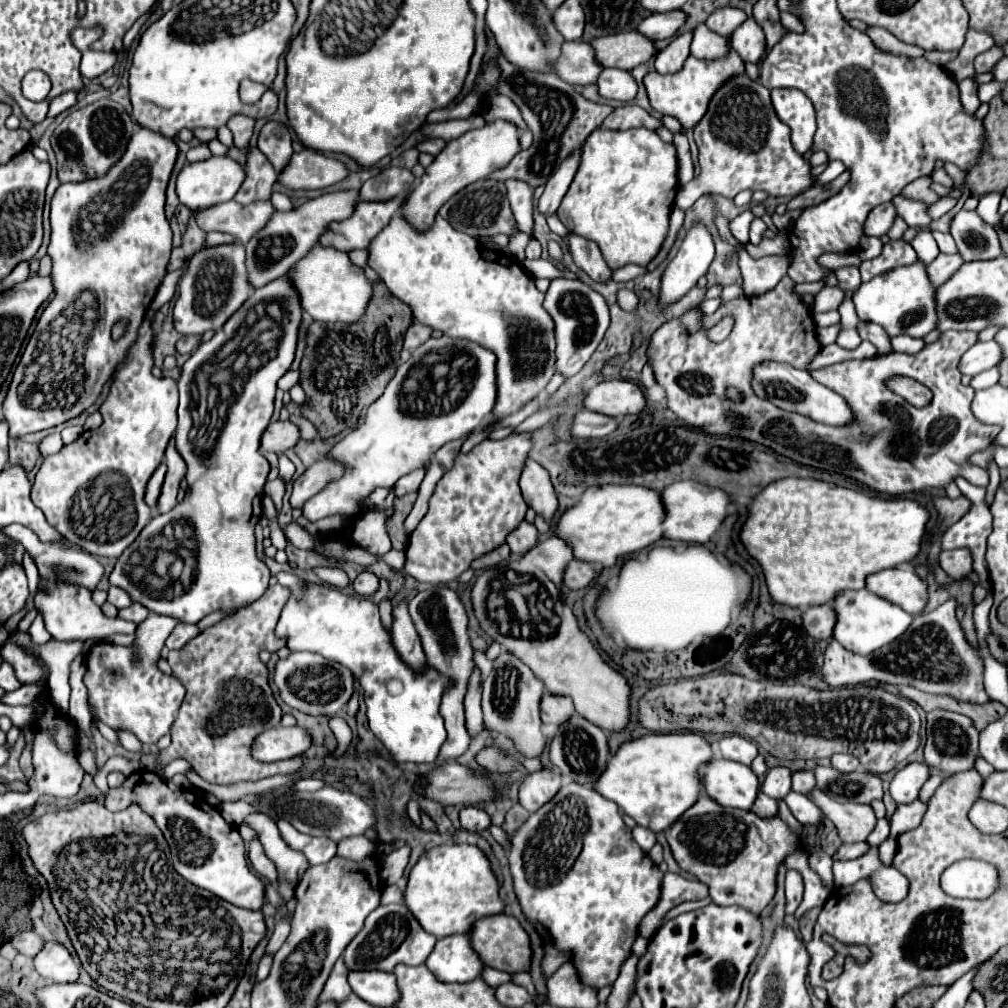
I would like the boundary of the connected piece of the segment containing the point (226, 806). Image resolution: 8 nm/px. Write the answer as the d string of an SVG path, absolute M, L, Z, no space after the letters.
M226 802L220 805L220 812L230 824L240 824L248 814L254 813L255 808L248 804L238 802Z

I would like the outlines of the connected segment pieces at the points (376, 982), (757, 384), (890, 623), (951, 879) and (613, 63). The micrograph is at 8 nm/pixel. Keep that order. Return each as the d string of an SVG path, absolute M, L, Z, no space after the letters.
M350 971L348 983L352 991L370 1005L390 1007L398 999L394 973L384 971Z
M762 363L762 365L758 365L754 369L752 387L754 387L758 397L768 399L776 407L780 407L784 411L794 411L798 415L806 415L808 419L814 419L818 423L824 423L830 427L844 427L844 425L856 423L854 409L850 409L850 405L846 403L846 399L842 399L842 395L820 385L808 371L788 367L786 363Z
M868 589L840 593L834 599L834 609L838 615L838 621L834 627L834 639L838 643L842 643L842 647L846 647L848 651L858 653L858 655L870 655L870 653L878 651L880 647L884 647L886 643L892 643L914 621L914 617L910 613L902 611L898 605L888 603L886 599L882 599L878 595L872 595Z
M962 859L942 873L942 889L954 897L984 899L998 887L998 871L986 861Z
M636 31L594 39L592 47L596 49L596 59L604 67L618 67L626 71L648 63L658 55L654 41L646 39L646 35L638 35Z

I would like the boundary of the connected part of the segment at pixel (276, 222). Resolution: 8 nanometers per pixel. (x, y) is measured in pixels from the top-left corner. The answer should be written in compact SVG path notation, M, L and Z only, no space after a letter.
M358 191L326 193L306 201L304 205L292 211L286 211L286 213L276 211L268 221L268 225L262 231L258 231L258 235L254 235L246 245L246 275L250 279L250 287L258 289L278 279L280 275L284 275L298 259L302 259L302 255L310 251L310 247L314 247L314 243L318 241L322 231L326 231L330 221L342 221L350 215L350 211L354 209L356 197L358 197Z

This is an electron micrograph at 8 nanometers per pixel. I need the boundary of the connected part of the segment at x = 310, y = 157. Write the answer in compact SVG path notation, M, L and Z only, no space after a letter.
M304 149L292 155L288 167L278 175L278 181L290 189L326 189L344 181L348 173L342 161Z

